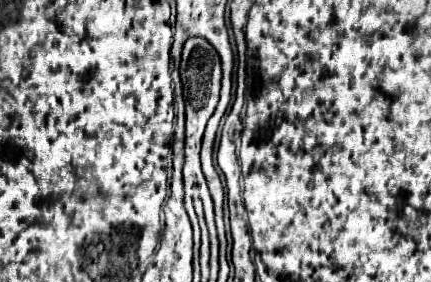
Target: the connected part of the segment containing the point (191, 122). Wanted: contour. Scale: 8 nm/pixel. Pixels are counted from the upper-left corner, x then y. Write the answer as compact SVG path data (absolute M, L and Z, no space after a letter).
M191 37L183 47L183 61L181 61L181 81L183 81L183 97L185 97L185 181L187 187L203 187L203 173L199 163L201 153L201 139L205 133L205 125L213 115L219 103L219 83L221 83L221 61L217 51L211 47L209 41L201 37Z

